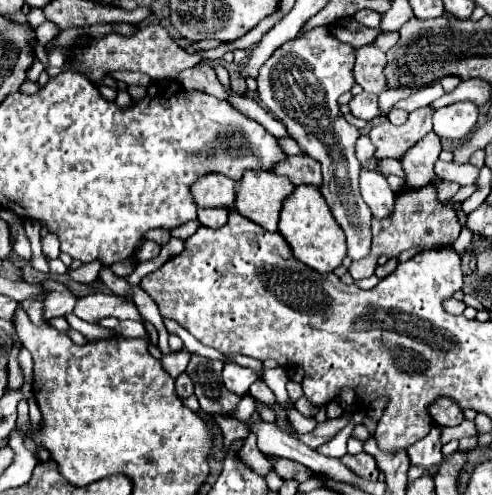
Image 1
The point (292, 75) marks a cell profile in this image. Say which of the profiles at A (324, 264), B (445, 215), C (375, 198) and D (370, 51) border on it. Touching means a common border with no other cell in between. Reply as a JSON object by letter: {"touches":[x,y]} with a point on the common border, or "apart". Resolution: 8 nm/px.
{"A":{"touches":[335,220]},"B":{"touches":[371,243]},"C":{"touches":[361,195]},"D":{"touches":[352,66]}}

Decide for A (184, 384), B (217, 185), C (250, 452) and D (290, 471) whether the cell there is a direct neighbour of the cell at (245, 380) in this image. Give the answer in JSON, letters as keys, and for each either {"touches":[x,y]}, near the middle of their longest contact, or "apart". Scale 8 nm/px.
{"A":"apart","B":"apart","C":"apart","D":"apart"}

